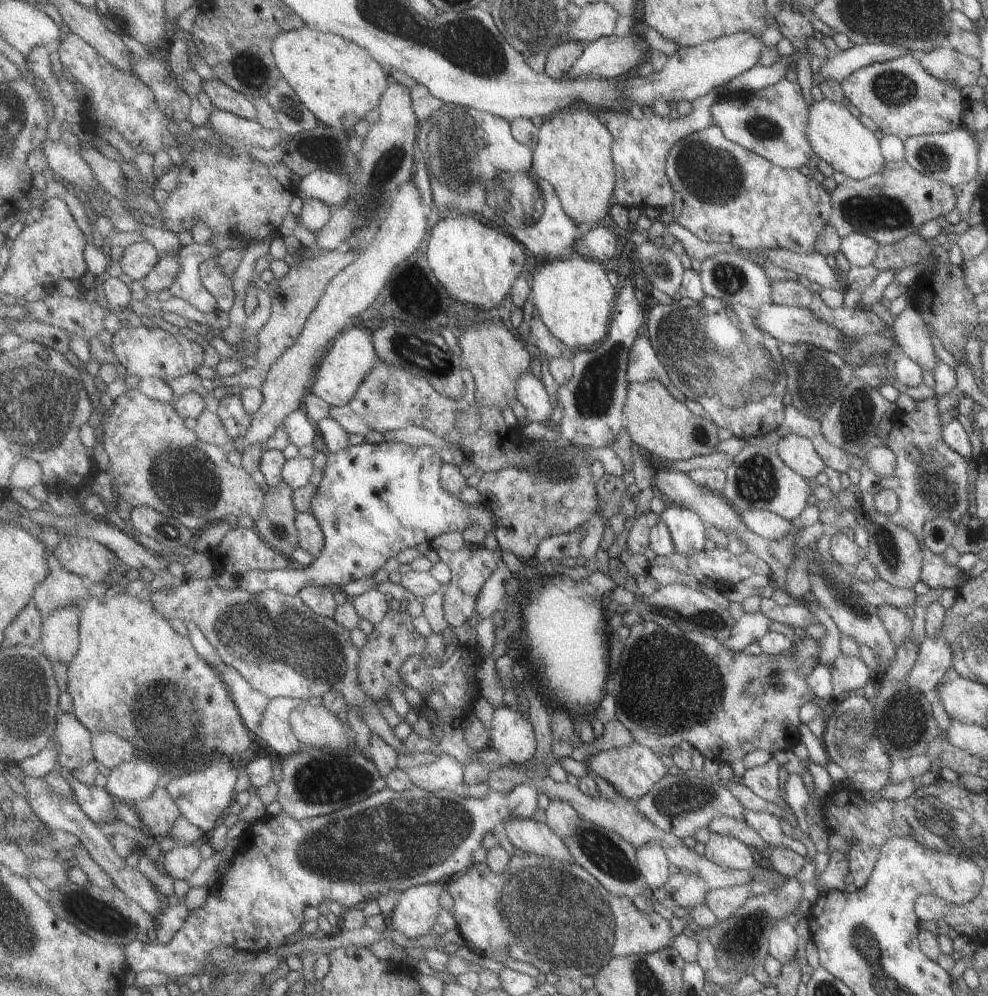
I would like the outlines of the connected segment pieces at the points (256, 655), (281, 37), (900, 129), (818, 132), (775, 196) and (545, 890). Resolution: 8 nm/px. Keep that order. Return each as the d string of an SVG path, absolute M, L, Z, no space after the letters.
M215 577L187 579L174 592L165 594L151 592L150 599L155 610L166 619L194 622L208 642L216 649L220 659L236 668L239 674L257 691L275 697L293 697L307 702L313 696L322 698L336 690L345 695L347 707L359 713L359 704L372 702L363 692L359 682L358 662L360 648L351 642L351 631L342 627L334 618L324 617L313 612L301 597L288 595L280 590L267 589L253 594L244 588L224 589L217 585Z
M309 25L300 29L282 32L273 39L273 56L277 66L280 67L283 78L291 88L301 97L302 103L313 112L323 124L342 128L348 132L351 128L365 118L367 112L375 110L380 105L383 93L392 83L385 67L377 62L376 58L361 48L356 42L346 39L338 34L326 33Z
M911 52L880 63L873 63L848 74L840 83L846 103L851 103L861 114L869 116L883 135L893 135L902 142L913 135L923 133L944 133L961 126L960 116L964 112L965 102L959 96L954 83L949 85L921 68L917 55Z
M829 99L813 101L808 107L807 125L805 134L811 143L814 156L824 160L834 171L841 172L850 179L862 179L866 175L880 173L882 171L883 160L879 152L879 141L873 132L861 125L849 113L846 103L834 103Z
M717 125L708 126L677 141L669 151L666 173L676 191L673 220L708 243L729 243L751 251L785 249L806 255L812 252L815 240L832 212L831 196L821 183L801 174L798 169L786 169L729 140Z
M518 850L517 856L512 857L510 865L507 870L502 873L495 872L487 863L475 863L469 867L468 871L452 878L445 883L446 891L453 898L453 916L457 923L457 929L469 941L473 948L477 950L485 950L495 956L505 960L507 958L517 960L519 962L529 962L534 965L539 972L556 974L559 977L570 976L578 980L582 975L594 977L613 957L624 957L639 953L654 953L665 947L671 947L675 942L675 934L671 930L671 922L669 919L663 918L657 912L646 914L642 912L633 904L631 897L621 897L614 895L604 884L601 884L584 866L577 863L565 862L562 860L550 859L547 857L540 857L539 855L532 855Z

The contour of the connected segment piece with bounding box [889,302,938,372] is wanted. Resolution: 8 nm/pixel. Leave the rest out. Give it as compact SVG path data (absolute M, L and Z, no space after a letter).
M912 302L894 316L889 328L894 334L900 354L909 357L923 371L932 372L932 368L938 360L933 353L929 330Z

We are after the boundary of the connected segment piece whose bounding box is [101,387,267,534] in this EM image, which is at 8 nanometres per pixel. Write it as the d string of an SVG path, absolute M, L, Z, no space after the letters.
M137 387L128 389L114 399L102 421L104 450L110 459L111 474L121 500L135 507L151 507L180 520L197 534L212 523L225 521L231 514L247 514L253 520L264 512L266 493L243 467L235 467L227 460L227 451L220 446L201 442L195 430L185 426L185 419L177 414L174 404L164 403L143 394Z

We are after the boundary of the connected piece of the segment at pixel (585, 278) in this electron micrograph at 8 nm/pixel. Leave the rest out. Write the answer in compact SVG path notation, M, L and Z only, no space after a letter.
M570 253L559 259L541 260L532 275L529 296L540 319L561 342L579 350L581 346L599 345L607 338L615 314L617 288L609 282L601 262Z

